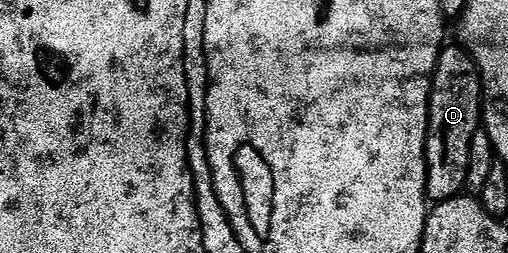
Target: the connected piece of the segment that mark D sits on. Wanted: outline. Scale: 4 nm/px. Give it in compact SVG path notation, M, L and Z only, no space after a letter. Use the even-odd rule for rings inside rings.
M455 45L445 46L441 50L438 61L436 62L436 71L432 74L432 96L428 99L428 144L426 145L426 153L428 154L428 199L433 204L445 203L448 199L455 199L461 194L468 185L468 166L470 165L470 145L474 133L481 130L482 127L482 84L480 82L480 71L476 67L475 61L472 59L472 54L465 51L463 46Z

